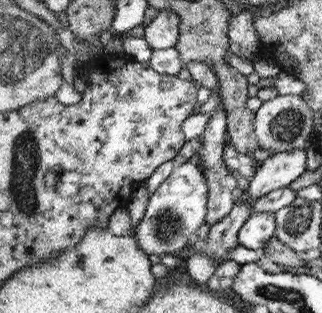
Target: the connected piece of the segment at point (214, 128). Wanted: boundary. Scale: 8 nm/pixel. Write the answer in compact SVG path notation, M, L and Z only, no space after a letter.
M219 82L213 87L212 94L221 98L219 108L209 114L209 122L204 134L200 138L201 146L196 151L195 157L192 162L197 162L201 168L202 173L206 177L206 182L209 185L209 214L206 215L206 224L211 226L216 225L219 221L225 218L229 211L235 206L234 191L237 188L237 180L227 171L227 163L223 159L223 148L229 142L230 135L227 132L227 111L223 105L223 95L221 95L221 85Z

